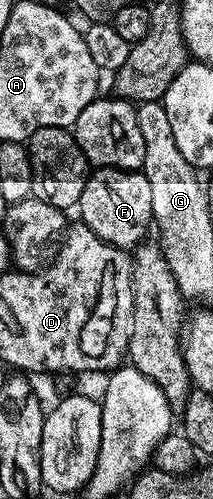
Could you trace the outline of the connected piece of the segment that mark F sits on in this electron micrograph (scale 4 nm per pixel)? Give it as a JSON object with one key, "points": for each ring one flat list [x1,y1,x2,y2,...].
{"points":[[103,166,90,173,89,179,85,181,85,187,76,209,81,210,80,221,87,228,91,228,91,232,95,232,95,236,99,236,107,244,128,251,130,248,136,247,146,237,145,229,153,222,151,184,141,170,116,170,110,166]]}

